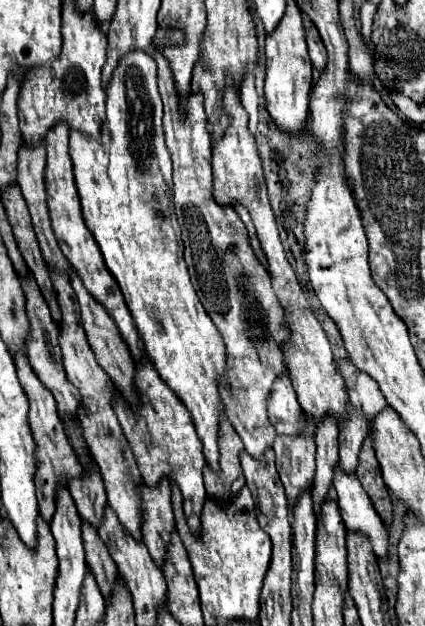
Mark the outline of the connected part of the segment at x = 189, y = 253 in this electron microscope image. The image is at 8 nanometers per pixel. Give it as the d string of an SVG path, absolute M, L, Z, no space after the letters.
M157 28L157 34L153 36L153 58L157 62L157 84L159 84L159 94L163 100L163 132L165 132L165 144L167 150L171 154L173 160L173 202L175 202L175 214L183 232L183 244L185 244L185 262L189 268L189 276L191 282L195 286L195 292L201 300L201 304L205 306L207 314L211 316L211 320L215 322L215 326L219 328L223 342L225 342L225 378L227 378L227 390L221 390L223 396L223 404L225 404L225 412L229 414L229 420L233 424L233 428L237 430L237 434L241 436L245 450L255 456L261 458L265 448L273 446L273 440L277 436L277 432L273 432L273 426L269 424L267 418L267 396L269 390L273 386L273 380L285 372L285 364L283 364L283 352L279 348L279 342L285 338L287 330L283 326L283 310L273 294L271 288L271 278L267 274L267 270L261 266L261 262L257 260L251 244L249 244L249 234L245 224L241 222L241 218L237 216L237 212L233 208L223 208L213 200L211 194L211 136L207 130L207 116L203 110L203 94L199 92L191 92L187 98L187 104L181 108L181 98L177 94L175 88L175 80L173 80L173 72L169 68L169 62L163 58L161 50L167 46L181 46L185 44L187 38L185 34L181 34L181 30L173 28L173 30L163 30Z

